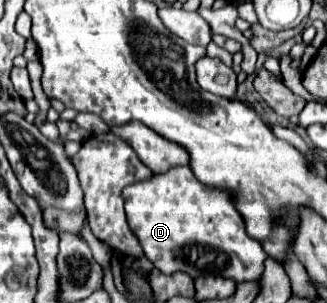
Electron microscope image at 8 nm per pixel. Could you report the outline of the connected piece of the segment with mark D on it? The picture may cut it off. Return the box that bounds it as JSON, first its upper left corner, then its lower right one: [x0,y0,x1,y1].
[123,166,267,282]

